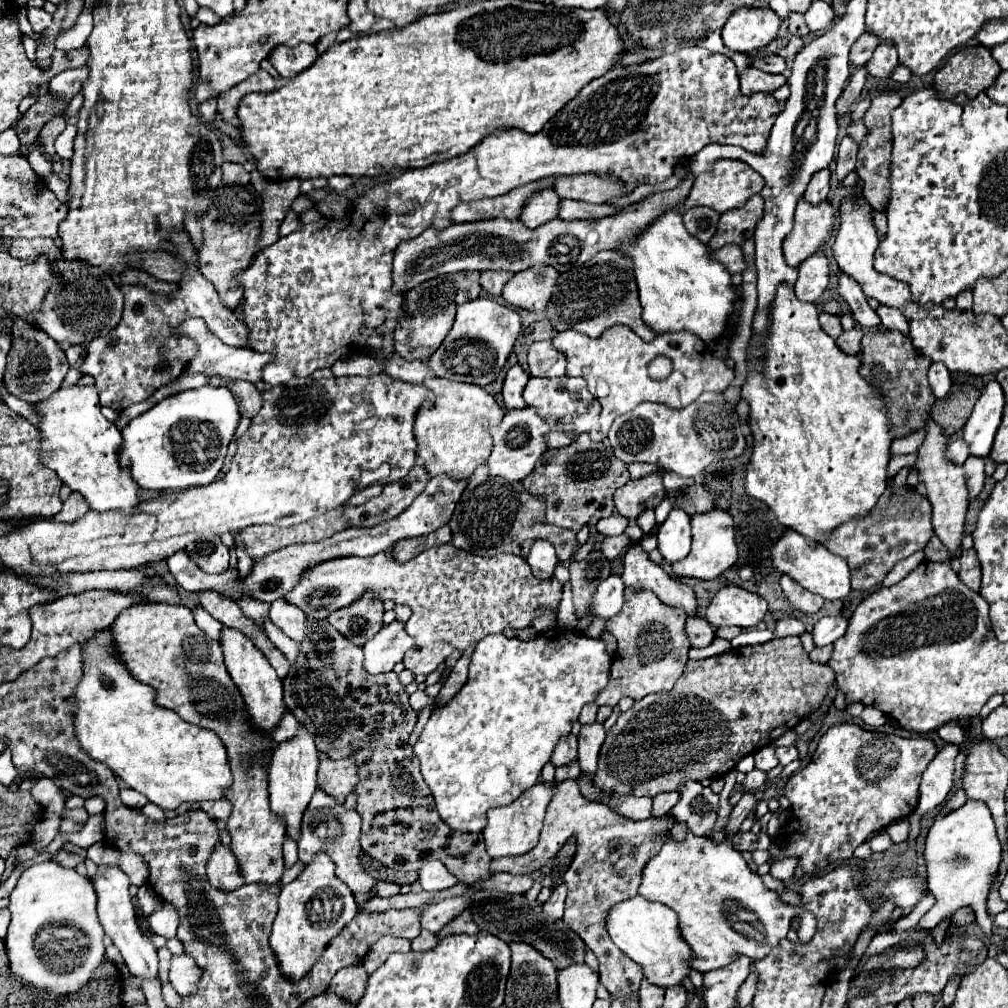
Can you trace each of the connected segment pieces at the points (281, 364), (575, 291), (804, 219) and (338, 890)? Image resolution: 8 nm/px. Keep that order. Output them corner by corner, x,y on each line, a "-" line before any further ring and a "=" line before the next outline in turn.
682,45
682,47
676,47
676,49
670,49
666,51
662,57
658,59
652,59
652,61
646,61
642,65
630,65
630,67
622,67
622,65
614,65
606,75
590,81
570,103
566,103
566,107
556,113
540,133
534,133
534,135
528,135
520,129
506,129
506,131
496,131
494,135
488,135
480,145
472,147
468,153
460,155
460,157
452,157
452,159
446,159
446,161
440,161
440,163
434,163
434,165
428,165
428,167
422,167
422,169
410,169
410,171
404,171
400,173
400,177
388,181
388,183
382,183
382,185
376,185
372,187
368,193
364,193
352,207
352,213
348,213
346,217
342,219
326,219
322,217
320,221
316,223
308,223
308,225
302,225
298,231
286,235
286,237
280,237
274,245
262,249
252,265
248,269
244,269
236,281
244,287
244,299
242,299
242,309
244,309
244,323
250,327
250,343
248,347
254,349
254,351
260,351
260,353
274,353
276,355
276,361
268,363
264,367
264,383
268,385
278,385
278,383
286,383
288,379
292,377
308,377
312,375
316,369
322,369
322,367
332,367
340,357
346,357
352,349
368,349
368,351
378,351
382,349
386,353
386,357
392,355
392,333
398,325
398,319
404,315
402,313
402,295
394,295
390,291
392,287
392,257
394,257
394,249
396,245
402,241
402,239
410,239
410,237
416,237
420,235
424,229
428,227
436,227
436,229
444,229
448,227
452,221
450,221
450,211
462,203
462,201
476,201
476,199
484,199
484,197
498,197
498,195
504,195
520,185
526,185
526,183
532,183
532,181
538,181
538,179
544,179
544,177
556,177
556,175
580,175
580,173
594,173
598,177
616,177
620,179
624,185
626,185
626,193
632,193
638,185
642,183
650,183
650,185
656,185
656,183
662,183
666,181
670,175
674,175
674,169
676,169
676,163
680,159
688,161
692,155
696,155
696,151
700,151
702,147
710,145
710,143
722,143
722,145
738,145
746,151
752,151
752,153
760,153
764,151
766,143
768,143
768,135
770,135
770,129
772,129
772,123
776,121
776,115
784,109
784,103
786,101
778,101
774,99
774,95
770,93
758,93
758,95
752,95
752,97
746,97
740,93
740,87
738,87
738,73
736,73
736,65
730,57
726,55
720,55
720,53
712,53
708,49
704,49
702,45
=
600,251
586,265
562,273
558,285
554,287
546,315
558,331
574,329
590,337
600,337
614,325
628,325
640,339
654,339
654,331
640,317
642,307
632,273
632,259
628,259
628,255
620,251
=
800,199
794,217
794,229
786,235
782,249
790,267
798,267
804,259
814,255
830,237
834,225
834,209
828,201
812,205
=
318,853
312,863
304,867
298,879
282,887
278,899
280,909
270,933
270,949
278,959
280,973
294,983
312,971
330,939
334,939
358,913
352,891
348,891
348,887
334,875
334,869
336,865
332,859
324,853

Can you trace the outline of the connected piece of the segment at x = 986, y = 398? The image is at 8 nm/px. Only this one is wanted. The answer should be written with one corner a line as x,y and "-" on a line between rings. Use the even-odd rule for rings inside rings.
994,379
988,381
980,399
974,405
974,411
964,427
964,441
970,445
970,453
978,457
988,457
992,449
994,435
1002,421
1006,399
1000,383

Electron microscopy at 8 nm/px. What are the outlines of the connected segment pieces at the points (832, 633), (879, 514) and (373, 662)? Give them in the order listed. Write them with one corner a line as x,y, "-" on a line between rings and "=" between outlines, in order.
822,617
812,629
814,645
824,647
824,645
834,643
838,637
842,637
846,627
848,627
848,619
844,617
=
890,481
886,493
872,509
872,515
842,523
836,531
832,531
832,537
824,545
830,553
846,559
852,573
852,589
866,591
878,587
900,559
926,547
934,535
930,517
932,505
926,497
908,487
896,487
=
394,621
384,625
366,645
364,645
364,667
368,673
388,673
398,661
402,661
404,651
414,645
414,639
406,635
404,623

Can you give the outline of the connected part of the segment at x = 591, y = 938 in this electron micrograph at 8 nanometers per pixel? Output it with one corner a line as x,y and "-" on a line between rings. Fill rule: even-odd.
562,781
560,785
556,785
552,801
546,809
540,843
532,851
520,857
492,859
490,875
532,873
540,869
550,859
552,853
558,853
562,849
562,841
576,835
576,855
572,865
564,873
564,881
568,887
568,905
562,919
574,933
580,935
580,939
598,957
600,983
610,991
610,995
618,999
632,997
638,995
640,981
644,975
640,971
640,965
628,959
628,955
622,953
612,943
608,931
604,929
604,917
608,915
608,907
638,895
640,871
644,869
644,863
648,863
648,859
656,855
656,851
660,851
660,843
664,843
664,835
670,835
672,827
674,821
666,815
650,817
644,821
626,819
602,803
594,803
582,797
576,781
-
616,837
620,837
620,843

